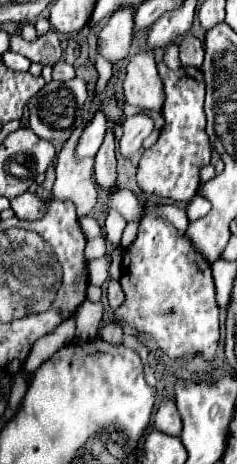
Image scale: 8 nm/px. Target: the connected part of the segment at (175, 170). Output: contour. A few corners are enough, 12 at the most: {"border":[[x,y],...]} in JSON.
{"border":[[200,68],[170,70],[164,128],[144,150],[146,194],[188,204],[210,162]]}

